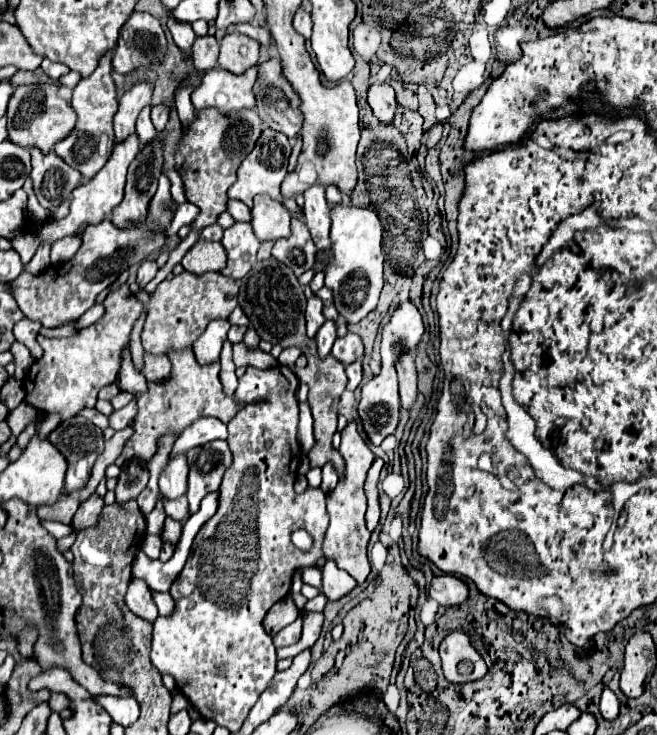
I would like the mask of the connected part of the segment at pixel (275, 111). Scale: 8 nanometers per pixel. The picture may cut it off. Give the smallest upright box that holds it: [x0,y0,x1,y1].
[254,58,304,140]

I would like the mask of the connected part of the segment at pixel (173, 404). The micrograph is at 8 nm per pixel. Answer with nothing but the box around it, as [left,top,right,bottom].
[116,348,242,466]

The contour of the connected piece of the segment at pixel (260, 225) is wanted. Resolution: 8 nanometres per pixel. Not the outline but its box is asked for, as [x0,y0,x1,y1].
[252,194,290,240]

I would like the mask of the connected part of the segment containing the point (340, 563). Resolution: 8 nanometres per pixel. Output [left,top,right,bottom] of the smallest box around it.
[322,422,374,584]

